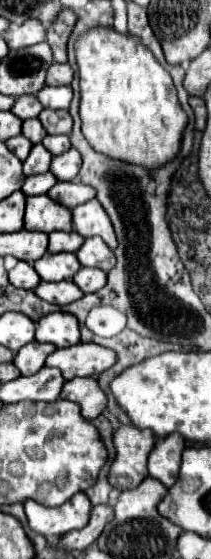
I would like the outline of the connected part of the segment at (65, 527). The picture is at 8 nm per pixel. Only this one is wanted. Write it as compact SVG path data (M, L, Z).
M80 492L58 508L48 508L34 500L28 500L24 504L24 510L28 516L30 528L42 534L44 538L50 538L50 536L62 536L70 530L86 526L86 522L90 520L92 504L88 496Z

